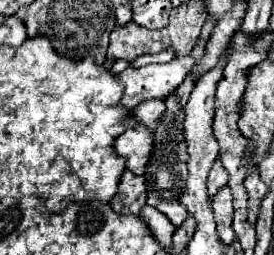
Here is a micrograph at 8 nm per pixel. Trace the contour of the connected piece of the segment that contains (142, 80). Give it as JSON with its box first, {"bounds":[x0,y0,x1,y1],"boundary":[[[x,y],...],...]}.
{"bounds":[119,55,195,109],"boundary":[[[187,55],[185,59],[173,59],[167,65],[145,65],[145,67],[127,67],[119,73],[119,81],[125,85],[125,95],[121,105],[127,109],[137,107],[147,99],[161,99],[171,95],[191,71],[195,59]]]}

